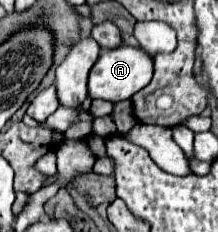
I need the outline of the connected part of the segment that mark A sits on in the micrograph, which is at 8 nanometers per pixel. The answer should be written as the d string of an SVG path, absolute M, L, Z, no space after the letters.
M121 44L113 50L105 50L99 56L99 60L95 62L95 66L91 68L89 96L117 104L121 100L129 100L133 94L143 90L151 82L151 78L153 78L153 58L149 54L145 54L143 48L133 48L133 46Z

